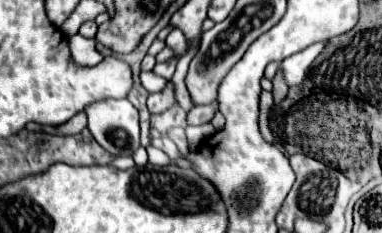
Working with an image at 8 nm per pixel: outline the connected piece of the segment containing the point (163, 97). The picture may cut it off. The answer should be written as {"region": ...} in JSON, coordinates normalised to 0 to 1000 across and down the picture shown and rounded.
{"region":[[[442,348],[442,356],[432,365],[427,391],[401,399],[401,408],[390,408],[390,425],[385,425],[385,459],[390,459],[390,476],[395,476],[401,494],[448,468],[458,442],[463,442],[463,425],[458,425],[458,373],[453,373],[453,348]]]}

